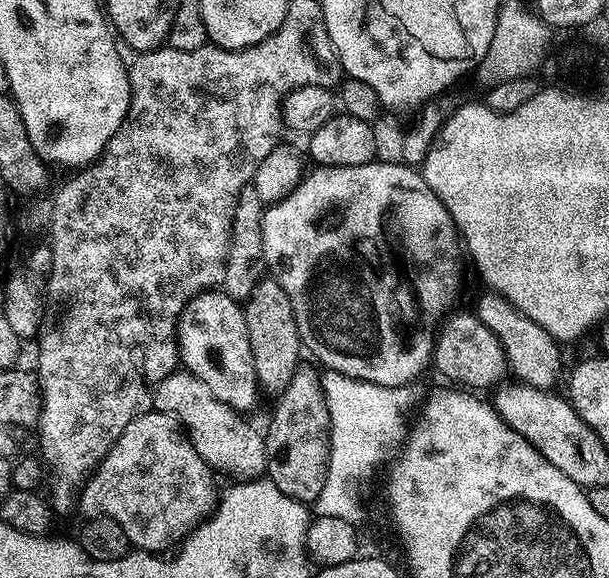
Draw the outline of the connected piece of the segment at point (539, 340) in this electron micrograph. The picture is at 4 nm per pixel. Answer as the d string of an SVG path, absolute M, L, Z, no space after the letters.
M490 289L484 292L476 301L475 307L473 306L473 311L495 334L500 346L503 347L510 374L518 382L528 383L531 387L554 388L554 383L559 379L559 370L563 367L563 359L559 356L560 344L552 335L545 333L545 329L541 329L537 321L525 317L525 313L518 311L506 297L497 295Z

